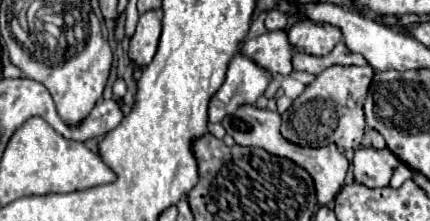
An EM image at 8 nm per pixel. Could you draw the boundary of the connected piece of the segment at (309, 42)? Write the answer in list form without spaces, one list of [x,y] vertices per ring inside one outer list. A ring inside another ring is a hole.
[[[310,19],[298,21],[288,31],[290,43],[310,55],[328,55],[336,43],[342,41],[342,33],[338,27],[328,23],[314,23]]]

